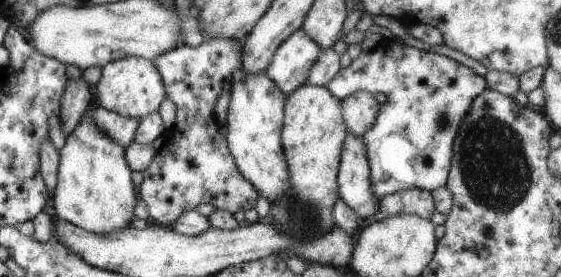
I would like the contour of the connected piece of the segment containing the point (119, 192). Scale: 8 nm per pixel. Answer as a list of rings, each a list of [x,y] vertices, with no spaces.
[[[98,103],[92,104],[84,111],[76,128],[65,138],[66,142],[59,151],[59,168],[57,170],[57,185],[52,196],[56,216],[70,224],[74,224],[86,232],[96,234],[110,234],[112,230],[124,230],[132,225],[134,220],[134,208],[138,196],[132,183],[132,170],[126,164],[126,149],[114,142],[112,138],[106,138],[106,134],[98,128],[92,114]]]

